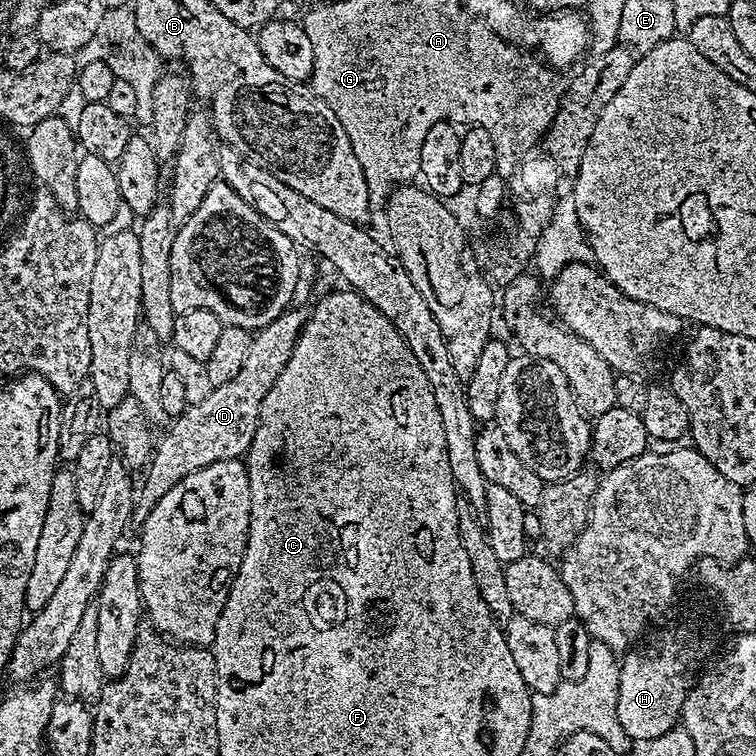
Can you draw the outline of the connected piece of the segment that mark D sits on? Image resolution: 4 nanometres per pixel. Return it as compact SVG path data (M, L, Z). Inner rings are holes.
M287 310L261 327L252 337L249 353L239 367L238 374L217 383L215 390L210 391L199 403L189 403L183 415L173 421L174 426L168 433L173 437L175 451L184 451L188 456L210 462L217 459L218 454L221 459L239 459L247 453L260 424L261 408L266 396L286 368L296 345L298 334L292 325L299 327L302 320L291 314Z

